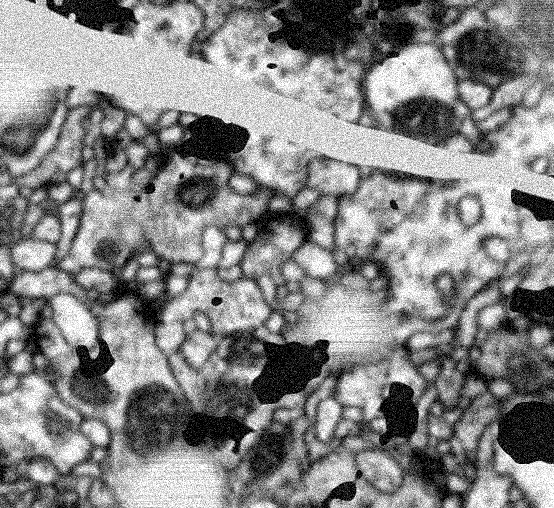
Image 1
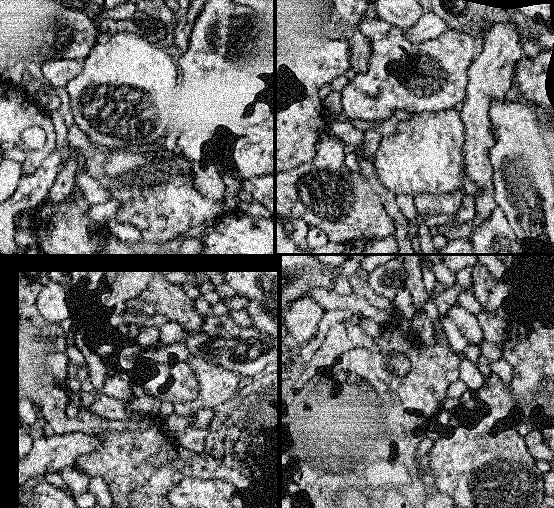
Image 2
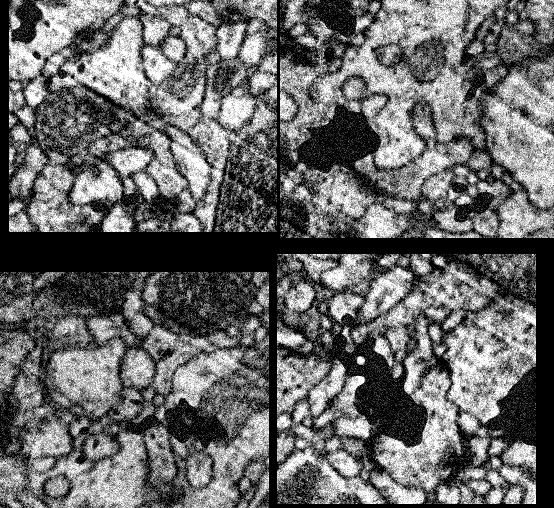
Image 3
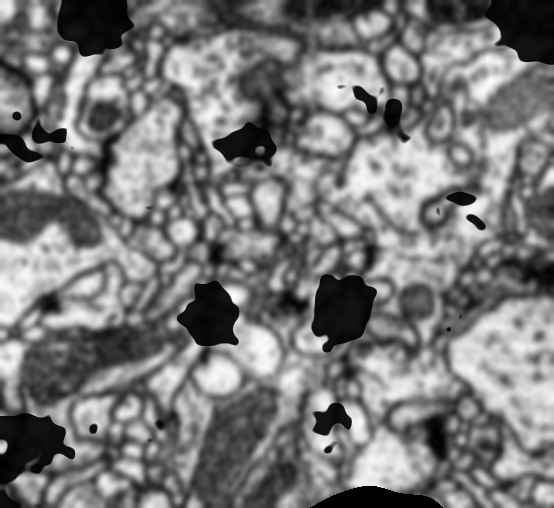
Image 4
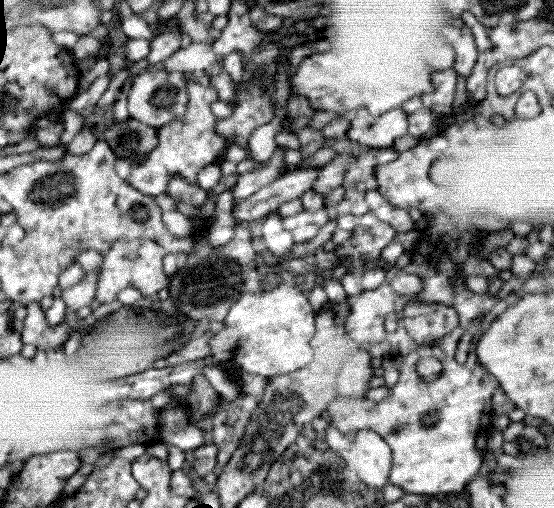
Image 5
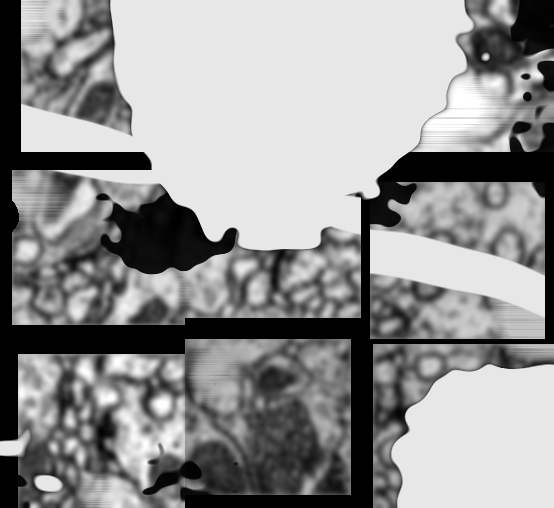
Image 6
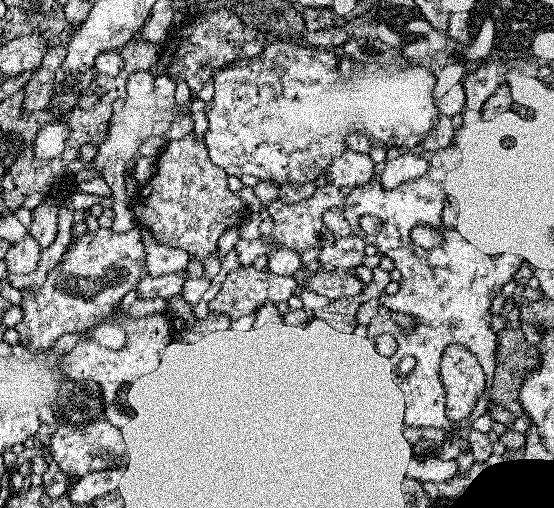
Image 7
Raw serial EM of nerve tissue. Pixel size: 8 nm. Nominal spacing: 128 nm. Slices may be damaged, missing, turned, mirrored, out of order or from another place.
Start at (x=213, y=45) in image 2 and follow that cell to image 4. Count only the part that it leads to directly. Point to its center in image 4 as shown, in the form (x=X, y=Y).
(x=210, y=70)

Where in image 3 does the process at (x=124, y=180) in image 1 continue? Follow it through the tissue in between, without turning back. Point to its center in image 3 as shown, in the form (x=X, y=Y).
(x=416, y=364)

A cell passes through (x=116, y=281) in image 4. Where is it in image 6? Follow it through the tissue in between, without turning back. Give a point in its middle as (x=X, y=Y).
(x=175, y=462)

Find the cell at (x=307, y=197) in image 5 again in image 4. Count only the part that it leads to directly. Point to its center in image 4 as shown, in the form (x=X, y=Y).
(x=240, y=207)

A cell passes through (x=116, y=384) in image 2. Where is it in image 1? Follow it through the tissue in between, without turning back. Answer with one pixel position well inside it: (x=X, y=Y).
(x=440, y=430)

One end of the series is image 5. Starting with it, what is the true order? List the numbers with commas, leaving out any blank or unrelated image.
5, 4, 3, 7, 6, 1, 2

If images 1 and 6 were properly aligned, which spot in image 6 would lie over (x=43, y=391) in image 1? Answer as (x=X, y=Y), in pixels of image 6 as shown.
(x=130, y=498)

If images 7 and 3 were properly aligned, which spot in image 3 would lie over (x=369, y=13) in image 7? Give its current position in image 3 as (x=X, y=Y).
(x=70, y=286)

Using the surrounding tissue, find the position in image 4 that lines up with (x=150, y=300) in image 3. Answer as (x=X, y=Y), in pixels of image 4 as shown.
(x=430, y=1)

